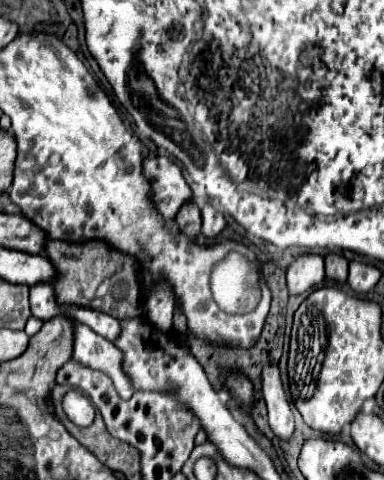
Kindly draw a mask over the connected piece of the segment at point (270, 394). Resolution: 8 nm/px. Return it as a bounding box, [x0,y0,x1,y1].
[263,367,293,443]

